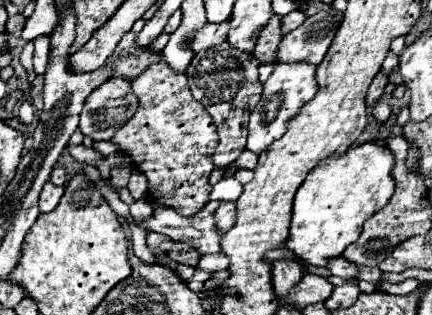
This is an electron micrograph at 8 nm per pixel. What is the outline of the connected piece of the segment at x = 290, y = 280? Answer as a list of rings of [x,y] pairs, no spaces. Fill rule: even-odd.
[[[277,259],[271,265],[271,283],[273,283],[273,291],[283,297],[289,293],[289,289],[293,289],[299,281],[303,279],[303,271],[299,261],[295,259]]]

